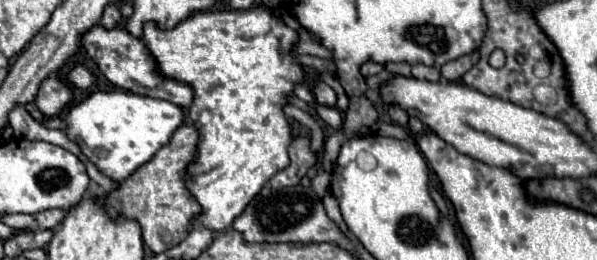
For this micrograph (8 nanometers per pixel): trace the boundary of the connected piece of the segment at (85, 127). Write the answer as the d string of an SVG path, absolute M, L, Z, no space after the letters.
M124 90L94 92L88 98L70 104L62 114L66 120L66 136L76 142L82 154L114 182L130 176L138 166L148 162L172 136L172 132L184 122L180 106L156 100Z

